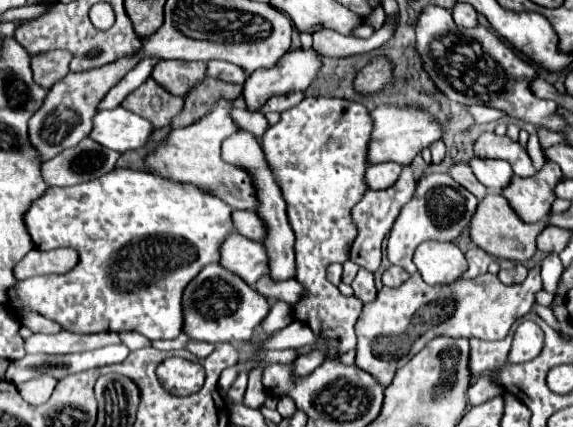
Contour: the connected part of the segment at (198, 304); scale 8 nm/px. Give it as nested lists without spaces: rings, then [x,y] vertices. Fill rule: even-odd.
[[[219,264],[205,266],[183,292],[183,332],[201,342],[239,344],[251,340],[255,328],[269,312],[267,300],[241,278],[223,270]]]

